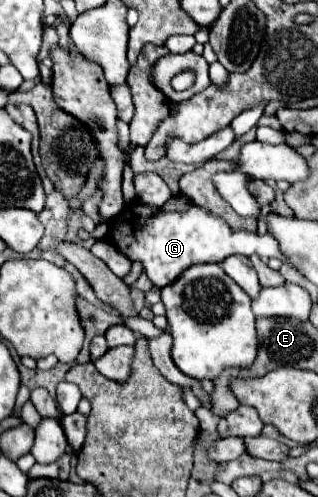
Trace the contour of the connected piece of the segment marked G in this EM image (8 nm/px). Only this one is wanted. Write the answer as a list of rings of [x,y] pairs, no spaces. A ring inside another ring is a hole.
[[[141,200],[125,204],[109,230],[107,240],[127,260],[141,262],[147,278],[155,288],[171,284],[183,270],[193,264],[219,264],[231,254],[259,254],[261,258],[283,260],[279,248],[275,246],[275,238],[271,238],[269,234],[245,230],[235,232],[221,216],[195,204],[191,204],[191,208],[185,212],[165,212],[153,204],[143,204]]]

